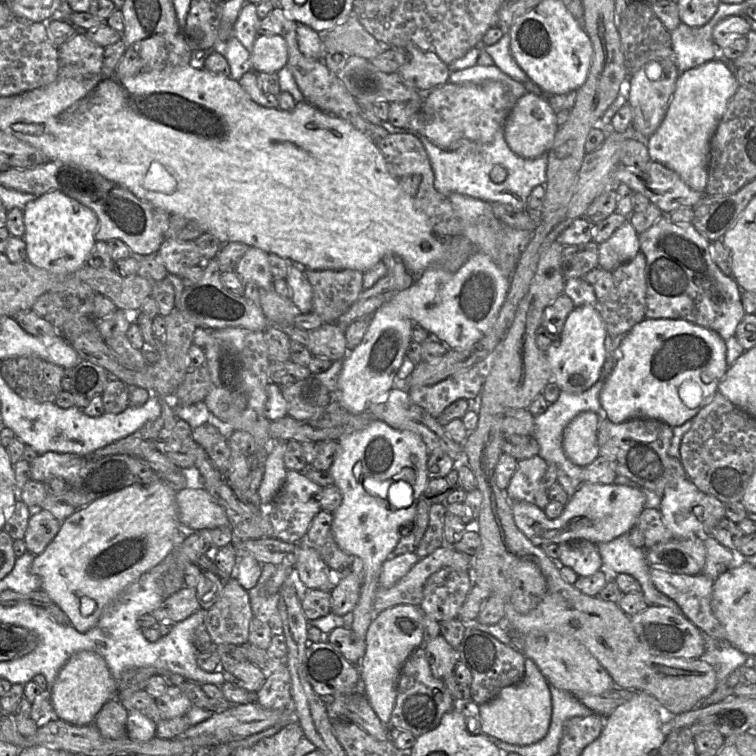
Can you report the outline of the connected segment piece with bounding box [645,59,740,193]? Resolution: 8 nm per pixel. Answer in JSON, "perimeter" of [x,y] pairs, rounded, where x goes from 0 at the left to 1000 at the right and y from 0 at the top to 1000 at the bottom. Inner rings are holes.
{"perimeter":[[[943,78],[898,98],[882,148],[870,171],[853,185],[861,212],[893,226],[917,251],[933,255],[943,177],[979,111],[955,79]]]}

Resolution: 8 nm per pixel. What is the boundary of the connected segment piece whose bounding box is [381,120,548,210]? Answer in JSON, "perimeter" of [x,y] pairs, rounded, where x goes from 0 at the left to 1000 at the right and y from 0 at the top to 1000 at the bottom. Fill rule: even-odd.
{"perimeter":[[[512,159],[504,161],[505,168],[516,177],[544,177],[556,185],[574,228],[574,247],[590,261],[597,255],[607,255],[646,269],[660,267],[693,278],[698,276],[697,265],[704,250],[710,245],[720,246],[722,241],[724,204],[705,210],[685,206],[671,190],[667,171],[659,172],[648,189],[610,184],[597,193],[597,198],[586,198],[546,169],[524,168]],[[655,218],[663,218],[671,226],[671,234],[663,242],[655,242],[648,235],[648,228]]]}

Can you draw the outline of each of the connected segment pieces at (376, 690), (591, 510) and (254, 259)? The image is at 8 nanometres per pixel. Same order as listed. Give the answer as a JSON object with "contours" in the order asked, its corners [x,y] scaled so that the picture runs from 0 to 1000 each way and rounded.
{"contours":[[[[529,799],[496,816],[484,839],[484,862],[478,873],[478,913],[487,923],[503,954],[513,959],[525,922],[530,884],[546,860],[560,849],[558,808],[554,802]]],[[[771,639],[749,667],[742,683],[728,687],[721,675],[694,663],[676,664],[684,697],[709,722],[726,718],[742,721],[763,713],[787,720],[806,717],[841,696],[848,677],[854,672],[854,656],[844,647],[819,640]]],[[[331,325],[308,358],[324,376],[336,374],[348,385],[360,381],[356,336],[343,328]]]]}

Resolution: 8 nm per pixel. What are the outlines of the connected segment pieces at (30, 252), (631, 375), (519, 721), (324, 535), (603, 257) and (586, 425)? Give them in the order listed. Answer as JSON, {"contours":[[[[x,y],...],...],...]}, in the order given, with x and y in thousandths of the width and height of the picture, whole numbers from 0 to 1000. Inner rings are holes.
{"contours":[[[[78,253],[50,259],[32,279],[34,344],[63,360],[91,364],[114,349],[114,341],[127,321],[130,290],[126,282],[102,265]]],[[[853,419],[824,444],[819,458],[819,474],[798,508],[792,530],[799,544],[799,550],[811,560],[821,560],[839,553],[856,553],[873,556],[892,566],[915,556],[923,545],[940,530],[943,524],[950,519],[951,505],[963,487],[964,484],[960,479],[960,451],[947,439],[902,422],[865,422]],[[935,496],[940,497],[942,504],[933,508],[929,503],[929,497]]],[[[694,872],[694,890],[683,905],[664,910],[649,926],[634,933],[636,970],[681,985],[701,985],[725,968],[730,948],[728,905],[710,880]]],[[[425,673],[413,689],[402,716],[421,729],[439,754],[462,755],[466,737],[455,730],[442,714],[439,690],[440,680]]],[[[831,290],[802,319],[791,324],[791,352],[811,360],[841,339],[847,332],[845,324],[845,311]]],[[[783,544],[766,546],[745,571],[745,593],[762,615],[775,619],[792,602],[791,563],[794,552]]]]}

